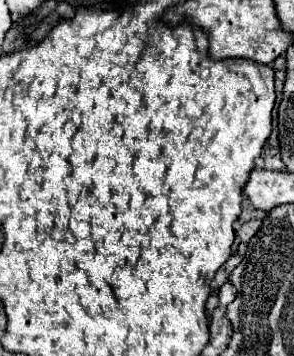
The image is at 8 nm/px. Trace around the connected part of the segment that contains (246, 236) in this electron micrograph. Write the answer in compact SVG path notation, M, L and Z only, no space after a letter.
M249 220L249 222L241 224L241 228L237 230L237 238L241 242L249 242L251 236L255 236L255 232L259 230L259 226L261 226L261 220Z

